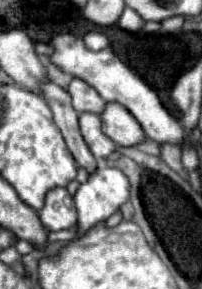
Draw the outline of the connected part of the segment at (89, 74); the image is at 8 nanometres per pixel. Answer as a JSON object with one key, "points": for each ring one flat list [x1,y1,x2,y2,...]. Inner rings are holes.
{"points":[[69,32,53,34,53,38,49,40,49,46,53,48,53,54,49,56,51,64,55,64,61,72,67,72,67,74,71,74,75,78,81,78,87,84,91,84,99,92,99,96,103,100,107,100,107,102,111,102,111,100,121,102,135,116,135,120,141,124,143,132,149,138,153,138,159,144,165,144,165,142,183,144,183,136,185,136,183,134,183,126,163,108,161,100,151,90,151,86,145,84,145,80,135,70,131,70,128,64,119,60,113,54,111,48,93,52,93,50,85,48,83,38,75,36,75,34,69,34]]}

